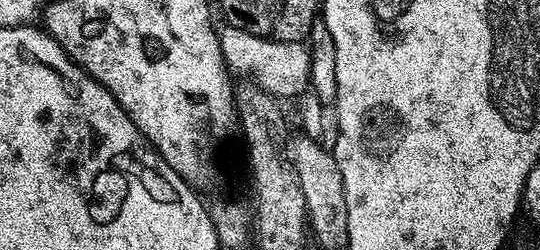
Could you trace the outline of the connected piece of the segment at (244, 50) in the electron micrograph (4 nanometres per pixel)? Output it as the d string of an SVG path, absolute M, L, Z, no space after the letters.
M227 25L221 26L218 34L224 65L233 76L241 75L241 80L251 81L267 95L281 101L295 100L305 90L309 82L310 51L304 43L280 43L274 38L246 33L246 29Z

